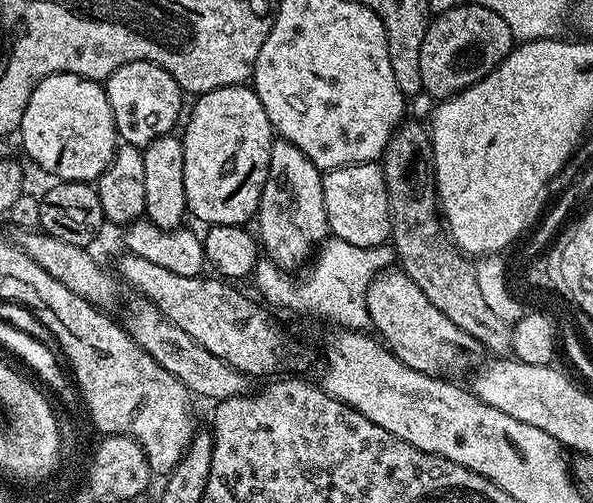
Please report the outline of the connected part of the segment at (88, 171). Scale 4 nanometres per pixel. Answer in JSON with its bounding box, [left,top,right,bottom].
[19,74,119,183]

